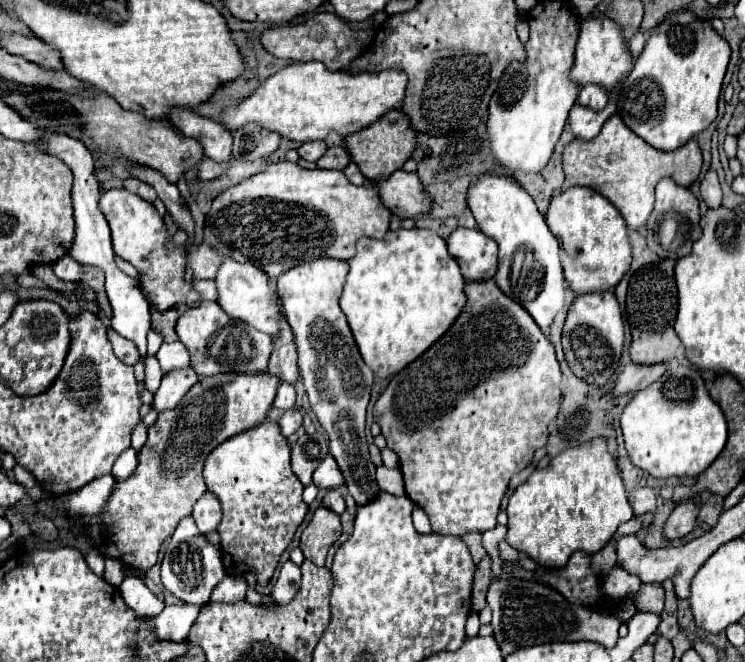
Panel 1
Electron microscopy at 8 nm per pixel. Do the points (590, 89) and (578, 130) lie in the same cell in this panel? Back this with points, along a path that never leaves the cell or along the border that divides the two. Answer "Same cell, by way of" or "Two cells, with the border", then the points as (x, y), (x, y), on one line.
Two cells, with the border (577, 103), (592, 108), (593, 110), (602, 110), (607, 105), (607, 102), (610, 100), (611, 95), (609, 92)

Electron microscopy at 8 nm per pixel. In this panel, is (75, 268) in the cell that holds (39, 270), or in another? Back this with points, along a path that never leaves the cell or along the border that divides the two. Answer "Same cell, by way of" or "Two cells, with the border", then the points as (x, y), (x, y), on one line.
Two cells, with the border (52, 265), (53, 270), (55, 272), (55, 276), (57, 276), (59, 280), (62, 280), (63, 282), (79, 283)

